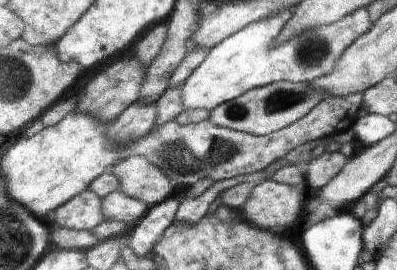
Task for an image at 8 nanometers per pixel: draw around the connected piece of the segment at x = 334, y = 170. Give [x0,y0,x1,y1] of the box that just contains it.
[304,149,349,191]

